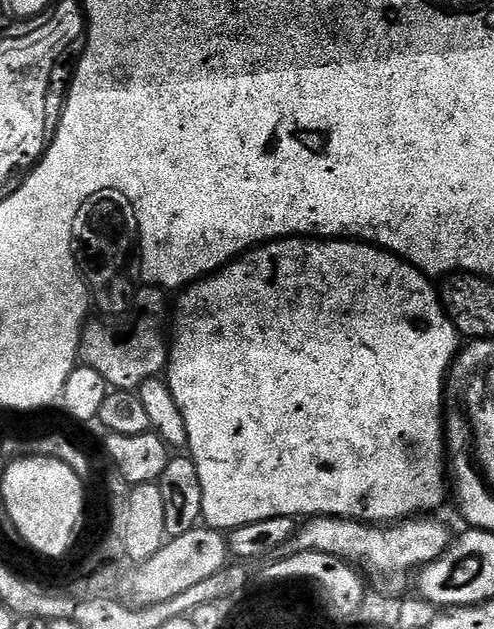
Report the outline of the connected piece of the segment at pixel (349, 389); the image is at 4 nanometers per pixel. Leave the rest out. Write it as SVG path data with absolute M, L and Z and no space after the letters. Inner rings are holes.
M283 237L283 238L280 238L280 239L278 239L278 240L275 240L275 241L267 241L267 242L265 242L265 244L263 244L263 245L258 245L258 246L257 246L257 248L255 248L255 249L251 249L251 250L249 250L249 252L247 252L247 253L242 253L242 254L241 254L241 256L239 256L239 257L236 257L236 258L235 258L235 260L233 260L233 261L230 261L230 262L229 262L229 264L228 264L228 265L224 265L224 266L223 266L223 268L221 268L221 269L218 269L218 270L217 270L217 272L216 272L216 273L211 273L211 274L209 274L209 276L207 276L207 277L202 277L202 278L201 278L201 280L199 280L199 281L194 281L194 282L193 282L193 284L192 284L192 285L190 285L190 286L188 286L188 288L186 288L186 289L185 289L185 290L184 290L184 292L182 292L182 293L181 293L181 294L180 294L180 296L178 296L178 297L181 297L181 296L182 296L182 297L181 297L181 298L179 298L179 299L178 299L178 301L177 301L177 309L176 309L176 305L175 305L175 312L174 312L174 313L173 313L173 314L172 314L172 317L171 317L171 340L170 340L170 341L169 341L169 342L168 342L168 345L167 345L167 346L168 346L168 349L169 349L169 357L168 357L168 360L167 360L167 368L166 368L166 370L165 370L165 372L164 372L164 374L163 374L163 377L164 377L164 380L165 380L165 381L166 381L166 382L167 382L167 384L168 384L168 387L169 387L169 390L170 390L170 391L171 391L171 395L172 395L172 396L173 396L173 398L174 398L174 399L175 399L175 403L179 403L179 411L180 411L180 412L181 412L181 414L182 414L182 415L183 415L183 423L185 423L185 424L186 424L186 425L187 425L187 453L188 453L188 456L190 456L190 457L192 457L192 458L193 458L193 462L194 462L194 463L195 463L195 471L199 471L199 487L200 487L200 488L201 488L201 516L202 516L202 518L203 518L203 521L204 521L204 524L205 524L205 525L206 525L206 526L208 526L208 528L210 528L210 529L216 529L216 530L218 530L218 531L228 531L228 530L231 530L231 529L234 529L234 528L235 528L235 527L243 527L243 526L244 526L244 525L246 525L246 524L247 524L247 523L259 523L259 519L271 519L271 518L272 518L272 517L292 517L292 518L294 518L294 519L308 519L308 518L310 518L310 517L344 517L344 518L345 518L345 520L347 520L347 521L363 521L363 522L366 522L366 523L392 523L392 522L394 522L394 521L404 521L404 520L406 520L406 519L408 519L408 518L411 518L411 517L416 517L416 516L418 516L418 515L433 515L433 514L436 514L436 513L437 513L437 512L438 512L438 511L437 511L437 510L436 510L436 509L437 509L437 508L439 508L439 507L440 507L440 505L441 505L441 504L443 504L443 503L444 503L444 501L445 501L445 493L446 493L446 497L447 497L447 438L446 438L446 436L445 436L445 418L444 418L444 416L445 416L445 379L446 379L446 376L447 376L447 374L448 374L448 371L449 371L449 366L450 366L450 365L452 365L452 364L453 364L453 359L454 359L454 357L456 357L456 356L457 356L457 354L458 354L458 352L459 352L459 344L458 344L458 345L457 345L457 341L458 341L458 342L459 342L459 334L458 334L458 332L457 332L457 328L456 328L456 327L454 327L454 325L453 325L453 320L452 320L452 319L451 319L451 318L449 318L449 315L448 315L448 312L447 312L447 310L446 310L446 308L445 308L445 306L444 306L444 304L443 304L443 301L442 301L442 298L441 298L441 297L440 297L440 296L439 296L439 293L438 293L438 290L437 290L437 293L436 293L436 291L435 291L435 290L433 290L433 285L432 285L432 284L433 284L433 285L434 285L434 282L433 282L433 281L432 281L432 280L430 280L430 278L429 278L429 277L428 277L428 276L426 276L426 274L424 274L424 273L422 273L422 272L421 272L421 270L419 270L419 269L417 269L417 268L416 268L416 267L414 267L414 265L411 265L411 264L409 264L409 262L408 262L408 261L403 261L403 260L401 260L401 258L399 258L399 257L395 257L395 256L393 256L393 254L391 254L391 253L386 253L386 252L385 252L385 250L383 250L383 249L378 249L378 248L377 248L377 246L376 246L376 245L371 245L371 244L368 244L368 243L362 243L362 242L360 242L360 241L354 241L354 240L352 240L352 239L310 239L310 238L308 238L308 237Z

